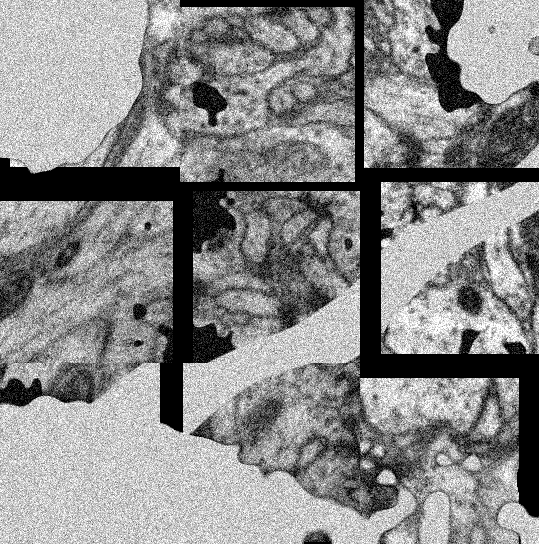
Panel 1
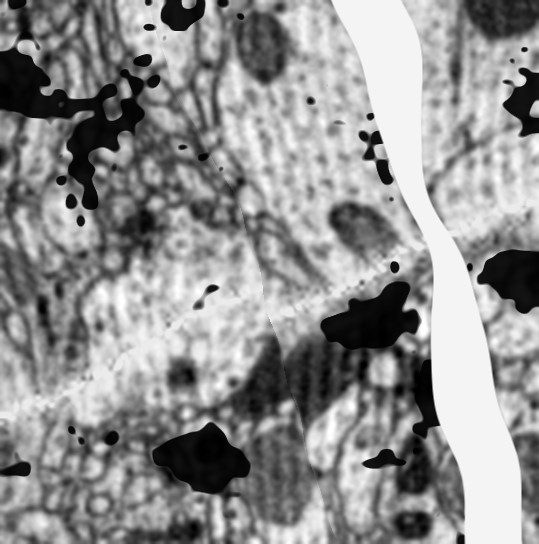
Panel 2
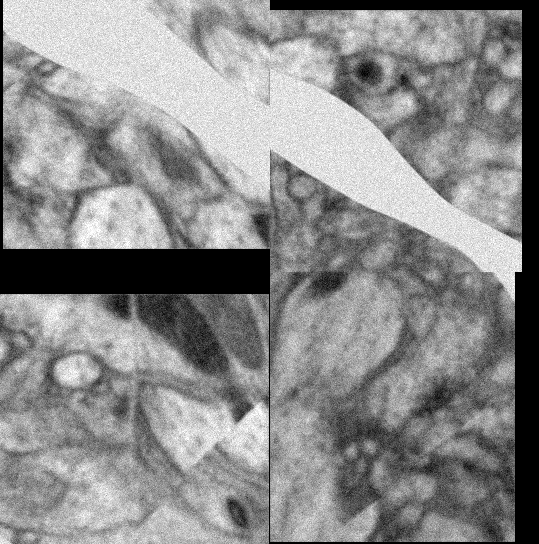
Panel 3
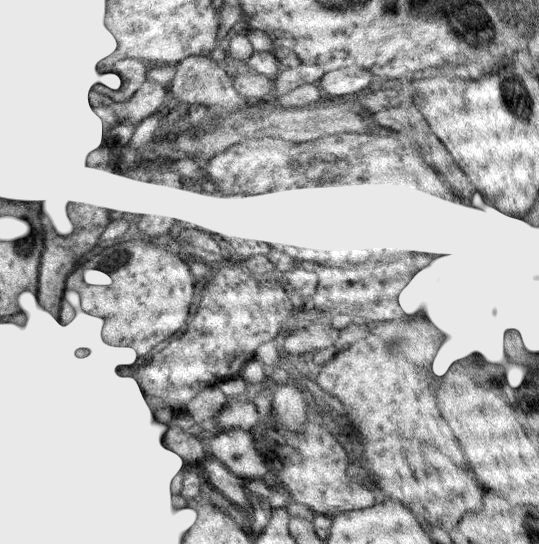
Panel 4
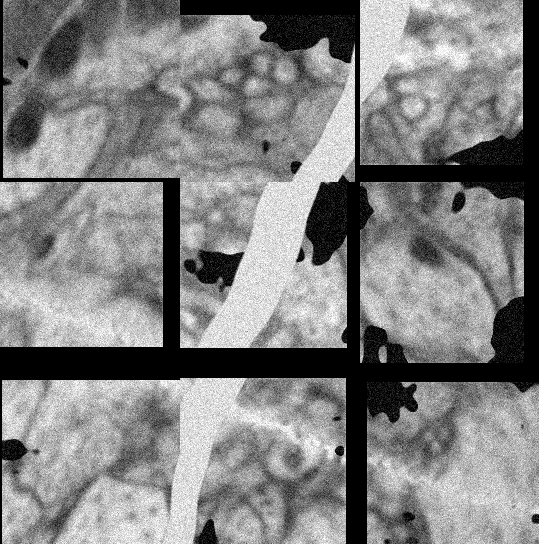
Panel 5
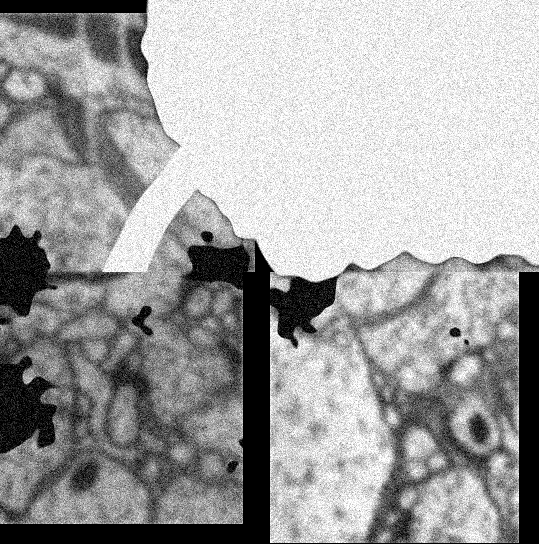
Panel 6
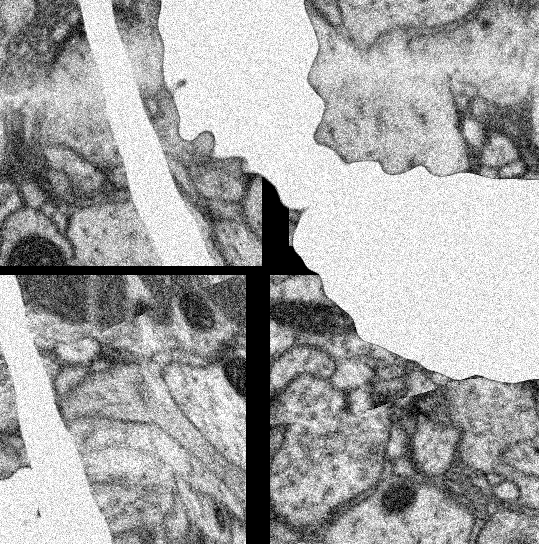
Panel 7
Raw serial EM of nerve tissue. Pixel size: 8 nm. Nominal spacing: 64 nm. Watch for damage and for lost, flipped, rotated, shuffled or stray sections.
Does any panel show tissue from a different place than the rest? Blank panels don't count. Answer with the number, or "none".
2

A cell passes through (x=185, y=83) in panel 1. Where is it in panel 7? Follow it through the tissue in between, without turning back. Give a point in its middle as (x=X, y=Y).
(x=79, y=349)

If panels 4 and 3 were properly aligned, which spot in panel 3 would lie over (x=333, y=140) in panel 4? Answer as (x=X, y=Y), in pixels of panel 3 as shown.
(x=53, y=454)

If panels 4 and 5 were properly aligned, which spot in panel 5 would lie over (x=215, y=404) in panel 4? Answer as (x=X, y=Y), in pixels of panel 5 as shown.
(x=371, y=428)

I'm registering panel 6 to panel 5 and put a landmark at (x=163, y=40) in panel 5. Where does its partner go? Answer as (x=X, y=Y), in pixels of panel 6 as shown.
(x=37, y=43)

